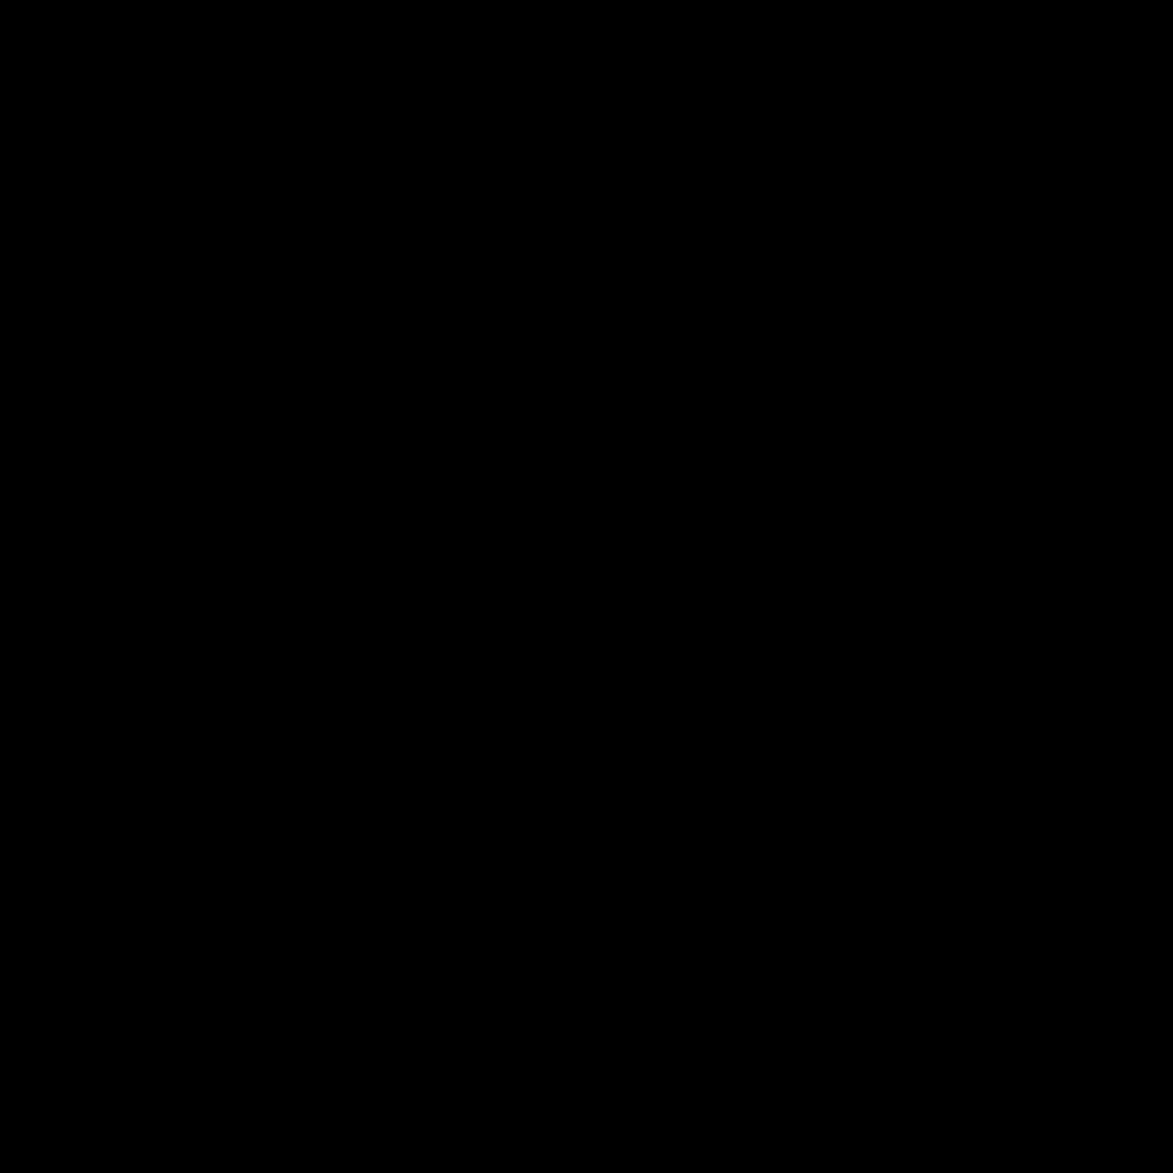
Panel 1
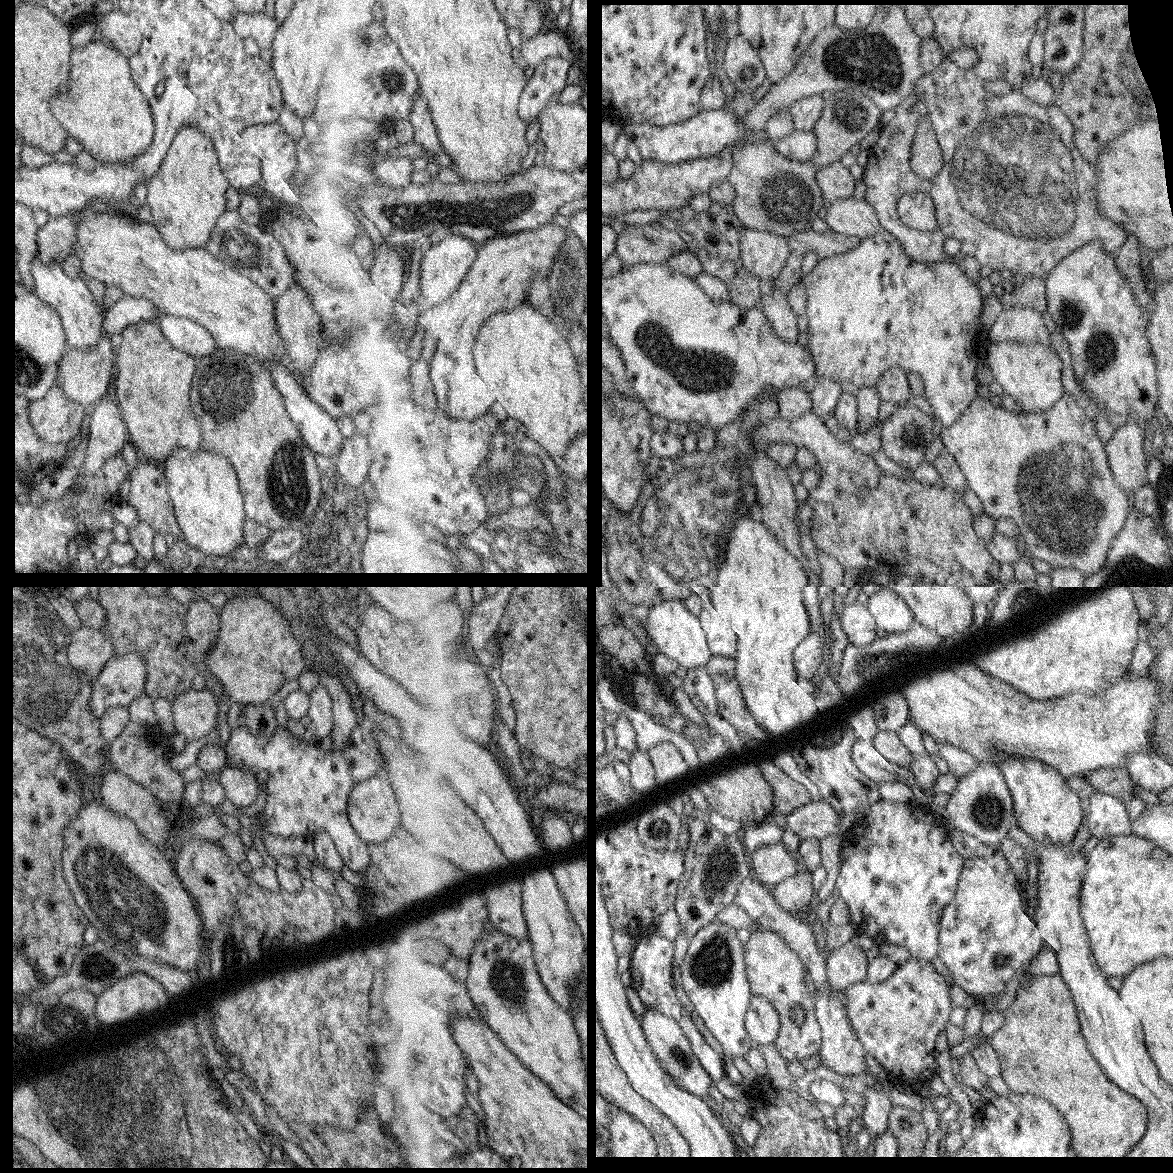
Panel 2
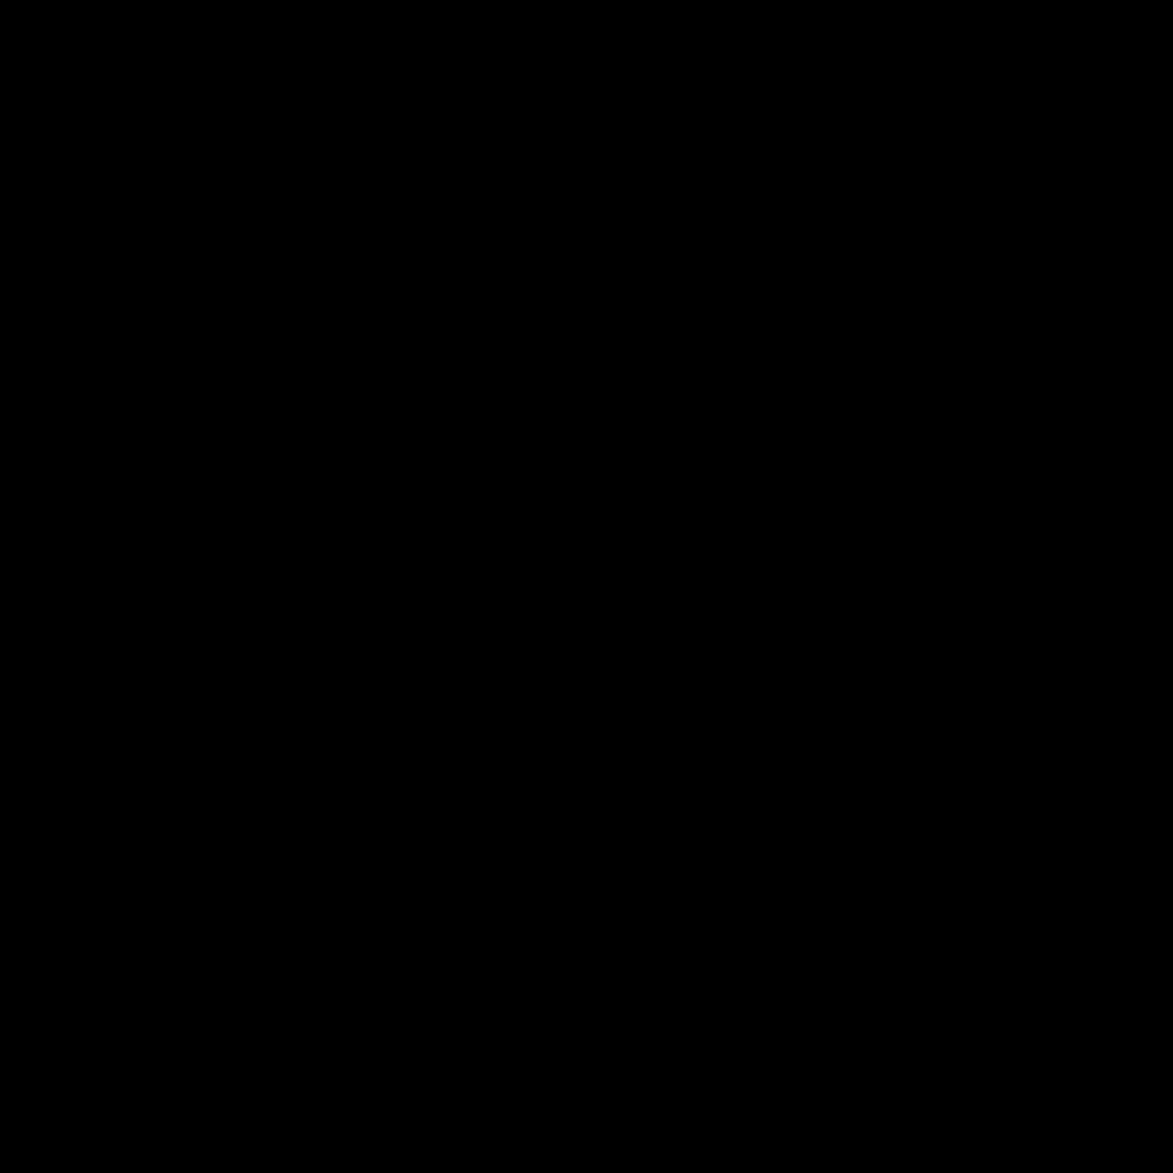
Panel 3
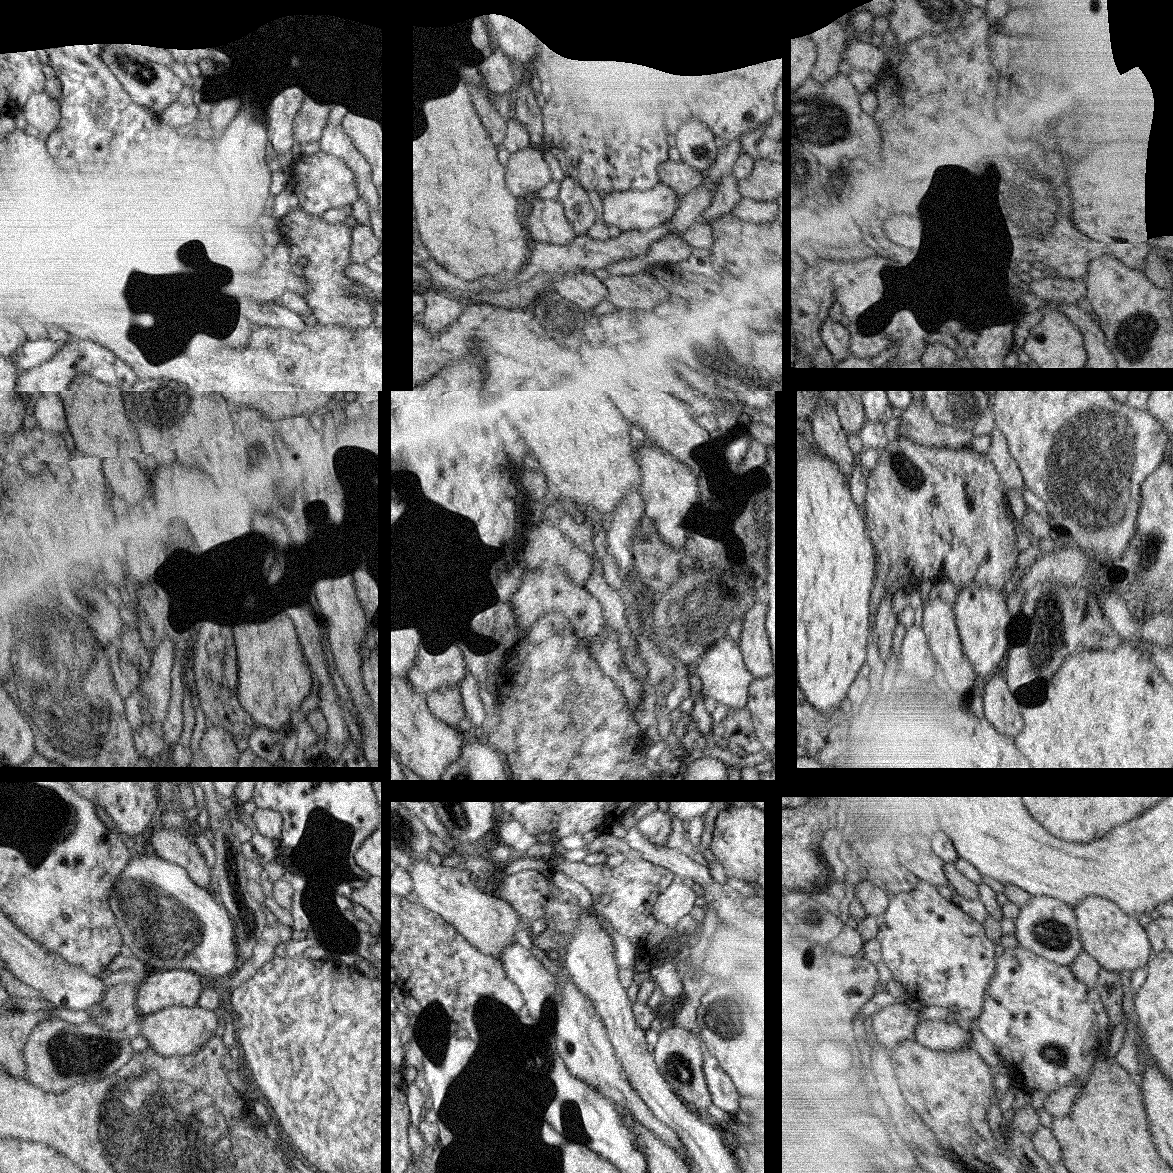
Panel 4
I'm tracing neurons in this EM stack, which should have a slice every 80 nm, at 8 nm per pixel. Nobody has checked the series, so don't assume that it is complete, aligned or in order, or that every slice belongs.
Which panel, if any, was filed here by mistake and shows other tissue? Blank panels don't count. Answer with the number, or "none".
none

